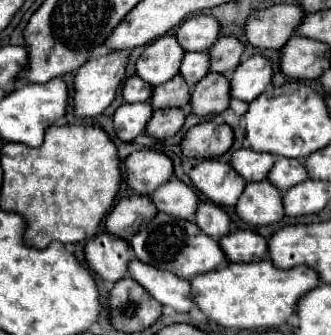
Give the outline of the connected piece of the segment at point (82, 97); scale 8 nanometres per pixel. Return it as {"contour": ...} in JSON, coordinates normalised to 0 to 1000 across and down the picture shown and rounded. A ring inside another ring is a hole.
{"contour":[[[329,155],[257,185],[227,221],[221,340],[227,352],[299,346],[347,293],[378,227],[390,155]]]}

